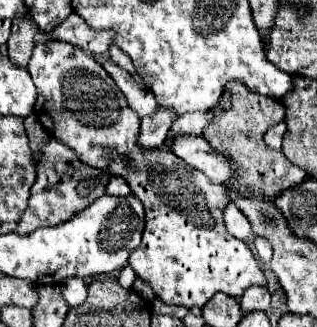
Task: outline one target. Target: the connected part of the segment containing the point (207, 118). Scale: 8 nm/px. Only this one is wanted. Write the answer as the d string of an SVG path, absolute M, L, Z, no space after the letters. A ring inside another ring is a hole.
M205 111L205 113L187 113L179 119L173 121L167 139L165 139L165 149L171 151L173 143L177 137L187 135L187 137L203 137L205 129L213 123L215 119L215 111Z

